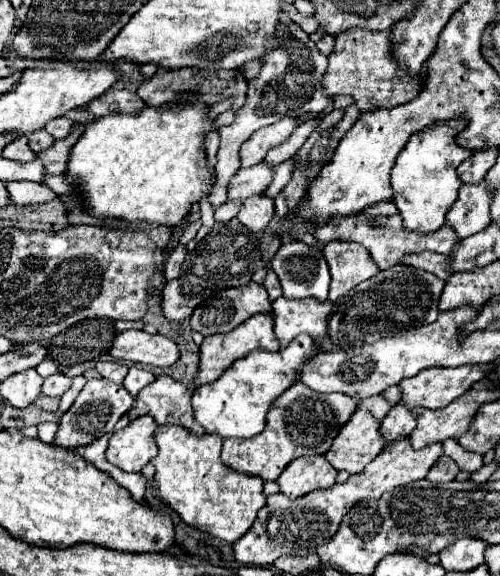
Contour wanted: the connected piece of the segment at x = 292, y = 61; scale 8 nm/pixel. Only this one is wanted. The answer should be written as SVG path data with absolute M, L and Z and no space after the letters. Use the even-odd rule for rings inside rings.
M280 21L276 27L276 39L278 39L278 45L260 57L260 63L262 63L260 75L256 77L256 81L248 81L246 103L236 113L236 121L228 127L218 129L222 143L218 149L216 183L210 193L210 201L214 207L220 207L222 203L226 203L228 181L240 169L240 159L236 157L236 153L240 145L252 135L252 131L262 129L264 125L278 123L284 117L298 117L302 113L322 113L332 103L330 99L324 97L324 85L322 85L328 59L316 49L308 33L304 33L302 27L294 21L290 23Z

